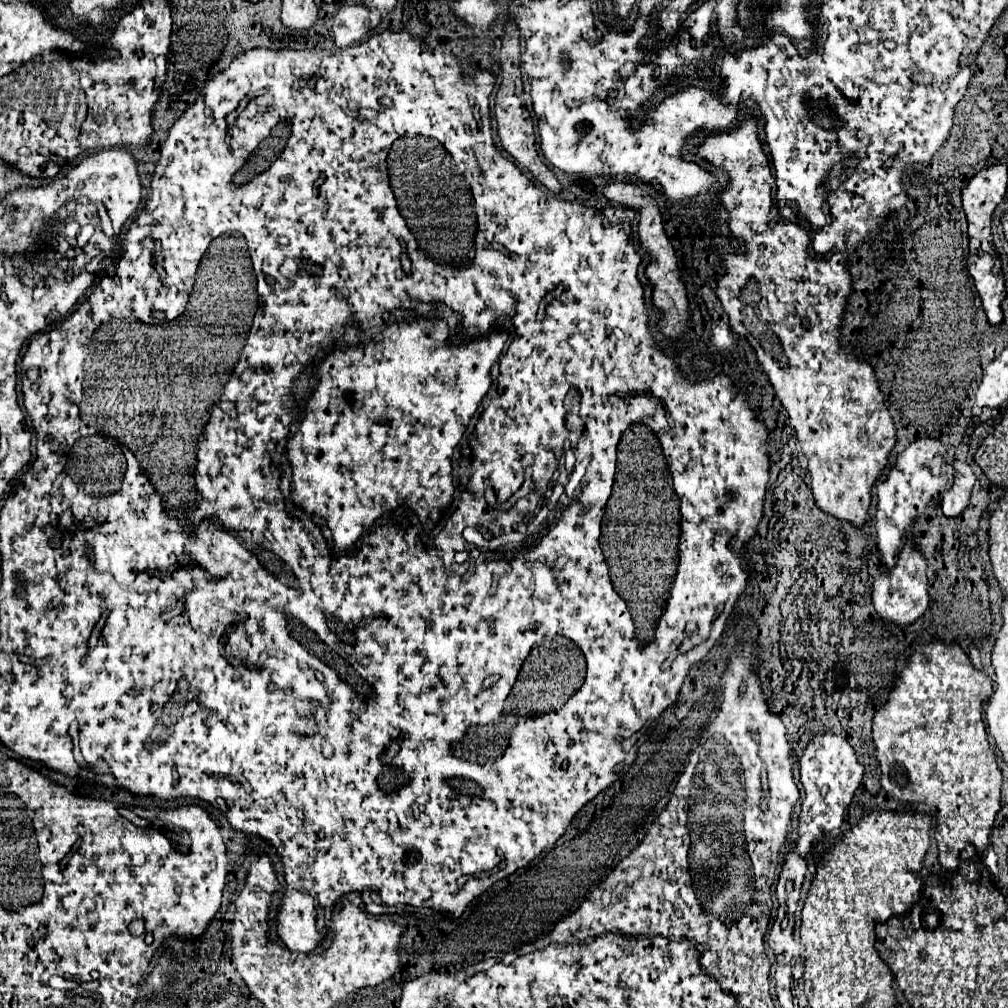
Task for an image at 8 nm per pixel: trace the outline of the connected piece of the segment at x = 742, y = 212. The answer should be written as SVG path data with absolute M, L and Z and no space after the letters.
M747 118L745 124L741 124L735 132L707 138L697 148L697 154L707 162L725 168L727 176L731 178L729 186L721 192L719 202L729 212L729 232L745 242L749 256L745 266L737 266L737 270L731 268L725 278L719 280L717 296L723 304L723 310L729 314L731 328L733 332L745 336L755 348L757 358L777 392L777 398L789 414L791 426L797 430L797 438L809 462L807 468L811 474L811 490L817 506L839 520L849 520L855 526L863 526L867 520L871 486L887 464L887 456L897 438L873 368L859 360L849 360L847 354L841 352L837 324L851 292L847 253L843 250L831 254L830 258L811 258L807 252L811 244L809 234L793 222L775 220L769 162L757 138L757 124L753 118Z

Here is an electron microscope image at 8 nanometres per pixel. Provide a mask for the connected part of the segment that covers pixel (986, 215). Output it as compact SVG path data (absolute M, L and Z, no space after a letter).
M997 164L975 174L963 188L963 208L969 222L969 234L979 242L991 242L991 214L1007 192L1007 166Z

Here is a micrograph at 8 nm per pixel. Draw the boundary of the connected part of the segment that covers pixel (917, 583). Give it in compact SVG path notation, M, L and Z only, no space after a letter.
M907 542L899 554L897 566L893 566L889 574L883 574L873 582L873 606L881 620L887 620L887 622L897 624L899 628L905 628L913 624L919 616L923 616L923 612L929 606L925 570L927 570L925 558L921 556L921 552L913 550L911 544Z

